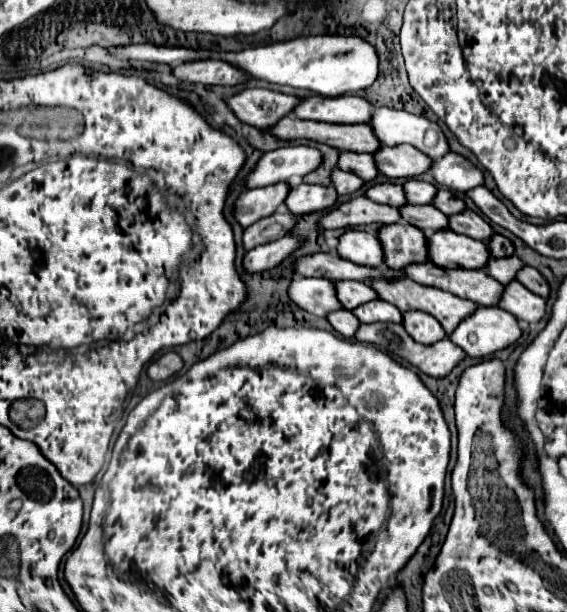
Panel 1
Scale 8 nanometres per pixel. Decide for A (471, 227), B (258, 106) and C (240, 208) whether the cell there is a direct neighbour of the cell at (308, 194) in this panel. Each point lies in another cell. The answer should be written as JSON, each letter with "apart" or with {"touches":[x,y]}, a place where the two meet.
{"A":"apart","B":"apart","C":{"touches":[286,195]}}

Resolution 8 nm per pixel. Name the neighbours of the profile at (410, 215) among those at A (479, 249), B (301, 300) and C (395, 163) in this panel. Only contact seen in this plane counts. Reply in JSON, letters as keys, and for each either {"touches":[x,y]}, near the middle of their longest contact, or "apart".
{"A":{"touches":[436,231]},"B":"apart","C":"apart"}

